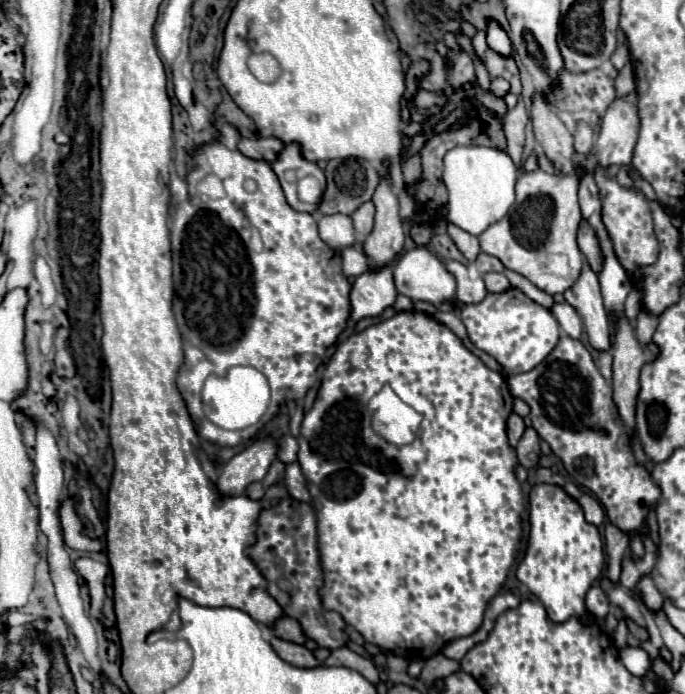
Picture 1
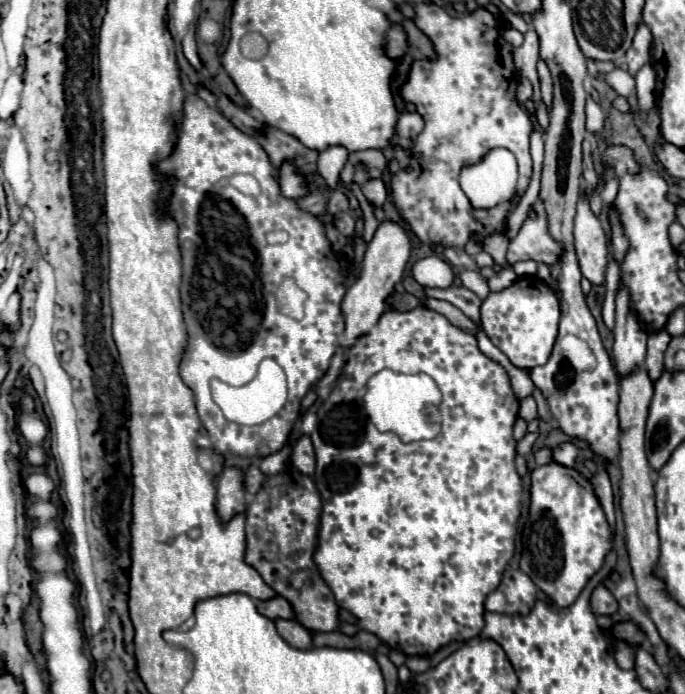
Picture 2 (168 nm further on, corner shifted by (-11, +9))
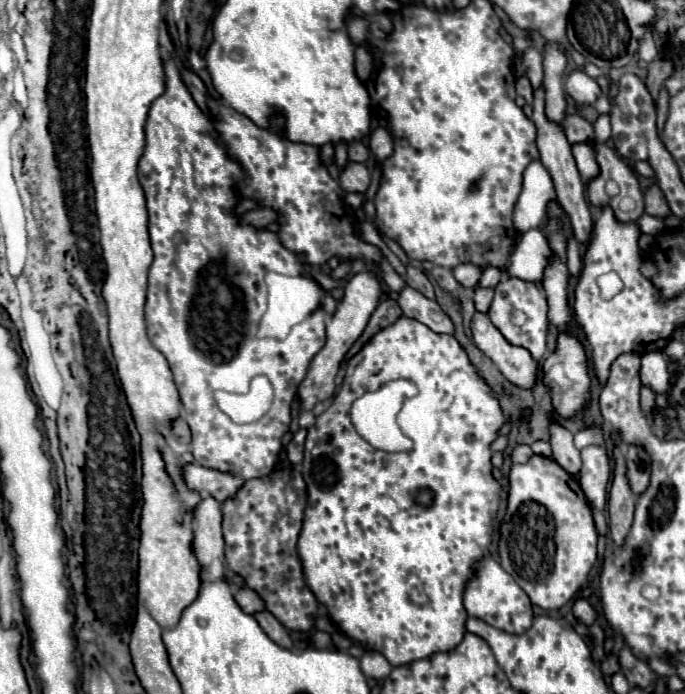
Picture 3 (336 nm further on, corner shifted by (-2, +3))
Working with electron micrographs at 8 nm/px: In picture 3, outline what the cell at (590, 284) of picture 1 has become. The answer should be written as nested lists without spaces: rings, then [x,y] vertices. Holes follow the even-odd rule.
[[[543,89],[535,91],[535,103],[533,103],[533,117],[531,117],[531,121],[537,127],[537,147],[539,147],[541,163],[545,165],[545,169],[549,171],[549,175],[553,179],[553,185],[555,185],[555,191],[557,191],[557,199],[563,205],[567,217],[569,217],[573,239],[579,241],[579,243],[587,243],[589,237],[591,237],[591,231],[593,231],[593,221],[591,221],[591,213],[589,213],[587,201],[585,201],[585,183],[583,183],[583,179],[581,179],[581,175],[579,175],[579,171],[575,167],[575,159],[571,155],[571,145],[565,139],[563,129],[559,125],[547,121],[547,117],[545,117]]]

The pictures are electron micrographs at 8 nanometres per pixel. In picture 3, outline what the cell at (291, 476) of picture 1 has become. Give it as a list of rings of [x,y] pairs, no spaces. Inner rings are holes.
[[[299,429],[287,445],[287,459],[293,465],[299,465],[303,461],[303,447],[305,447],[305,429]]]

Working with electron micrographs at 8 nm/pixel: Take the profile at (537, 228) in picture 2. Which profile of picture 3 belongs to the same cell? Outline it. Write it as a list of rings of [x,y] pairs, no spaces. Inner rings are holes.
[[[485,267],[479,285],[481,287],[495,287],[503,279],[503,271],[499,267]]]

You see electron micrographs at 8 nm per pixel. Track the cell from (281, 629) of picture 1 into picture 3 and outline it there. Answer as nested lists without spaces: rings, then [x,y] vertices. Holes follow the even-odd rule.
[[[241,587],[235,591],[235,601],[239,603],[239,607],[249,613],[249,615],[255,615],[259,611],[265,609],[265,603],[263,599],[259,599],[259,595],[255,591],[251,591],[249,587]]]

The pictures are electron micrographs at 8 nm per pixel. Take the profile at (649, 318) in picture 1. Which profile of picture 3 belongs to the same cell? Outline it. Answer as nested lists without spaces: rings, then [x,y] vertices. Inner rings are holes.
[[[641,387],[641,409],[645,413],[645,417],[651,421],[651,411],[655,407],[655,393],[649,387]]]

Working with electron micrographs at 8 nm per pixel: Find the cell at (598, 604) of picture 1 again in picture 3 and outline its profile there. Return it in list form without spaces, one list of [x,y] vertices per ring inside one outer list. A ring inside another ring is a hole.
[[[577,599],[577,601],[575,601],[575,605],[573,605],[573,615],[575,615],[575,619],[577,619],[579,623],[583,623],[583,625],[587,625],[587,627],[597,619],[597,613],[595,613],[595,609],[589,605],[587,599]]]

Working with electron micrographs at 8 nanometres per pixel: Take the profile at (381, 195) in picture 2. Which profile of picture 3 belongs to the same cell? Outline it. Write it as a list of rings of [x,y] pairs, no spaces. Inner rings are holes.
[[[347,163],[347,167],[341,173],[341,187],[351,193],[365,193],[369,181],[369,169],[361,163]]]

